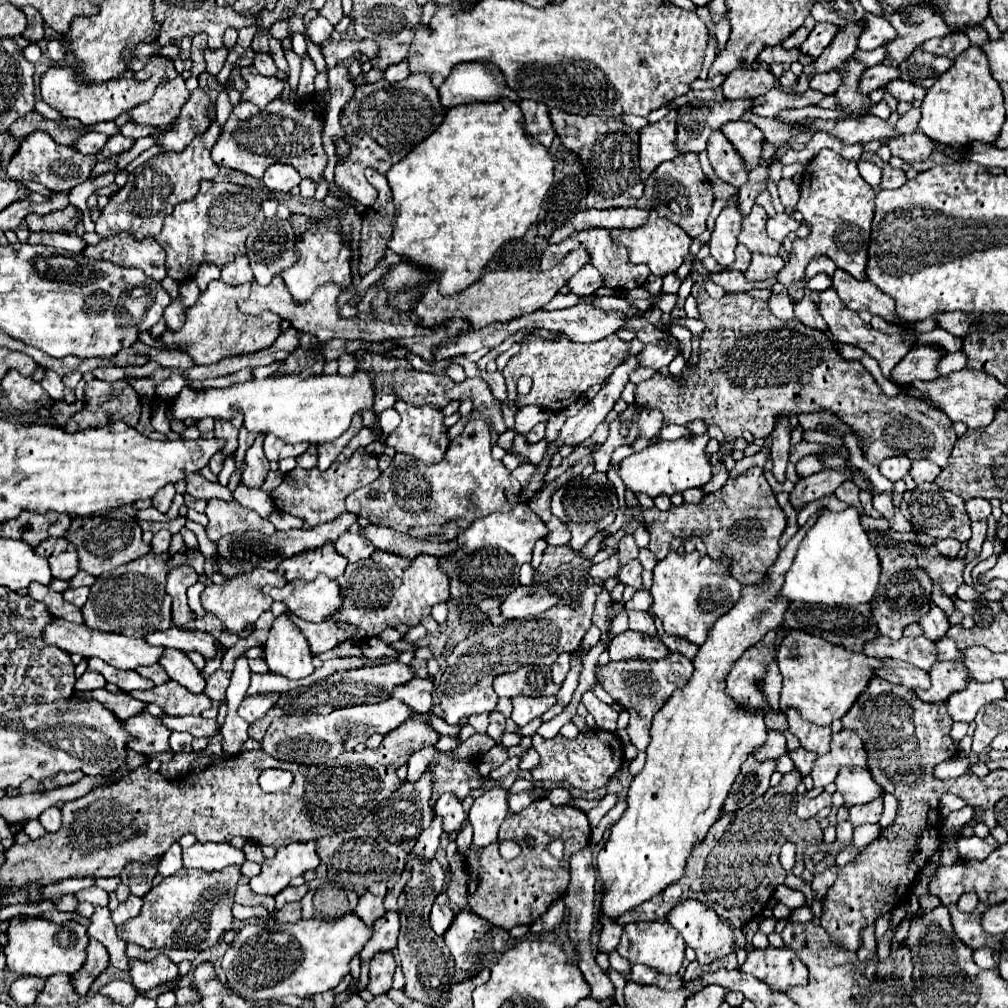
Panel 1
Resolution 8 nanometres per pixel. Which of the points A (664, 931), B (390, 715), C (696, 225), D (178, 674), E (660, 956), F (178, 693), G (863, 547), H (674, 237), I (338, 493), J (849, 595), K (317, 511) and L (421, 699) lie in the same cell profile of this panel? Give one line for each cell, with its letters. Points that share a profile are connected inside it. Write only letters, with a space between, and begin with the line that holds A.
A E
B
C
D
F
G J
H
I K
L

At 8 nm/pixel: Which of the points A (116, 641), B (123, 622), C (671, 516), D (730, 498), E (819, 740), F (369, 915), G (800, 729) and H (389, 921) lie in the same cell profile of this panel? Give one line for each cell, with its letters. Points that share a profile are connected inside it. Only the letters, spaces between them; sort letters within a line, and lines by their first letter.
A
B
C D
E G
F
H

